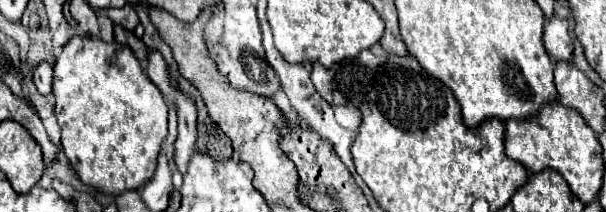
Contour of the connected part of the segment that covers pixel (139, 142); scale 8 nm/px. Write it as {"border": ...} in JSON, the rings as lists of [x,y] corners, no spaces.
{"border":[[[72,38],[56,58],[52,92],[56,100],[56,118],[62,128],[64,154],[84,184],[102,194],[120,196],[140,188],[154,176],[158,154],[168,134],[168,106],[128,46],[118,42],[108,44],[100,38]]]}

